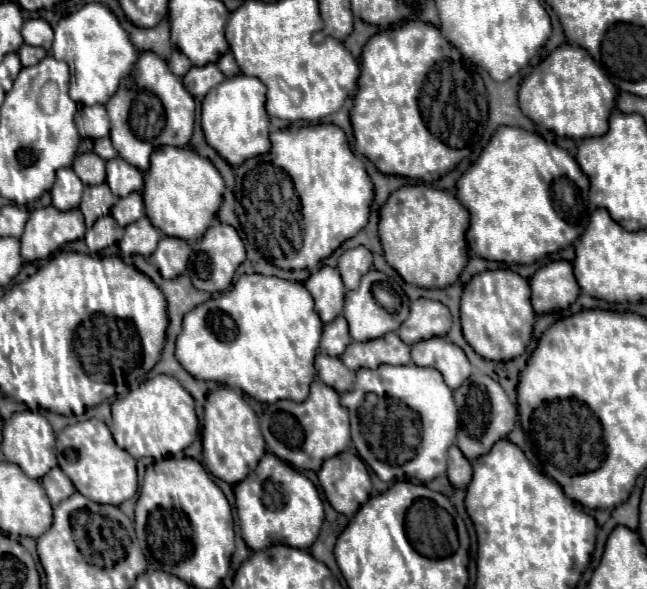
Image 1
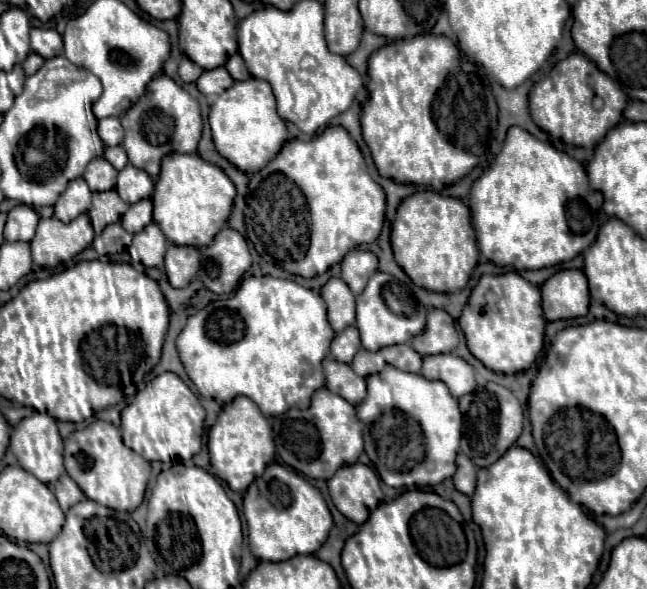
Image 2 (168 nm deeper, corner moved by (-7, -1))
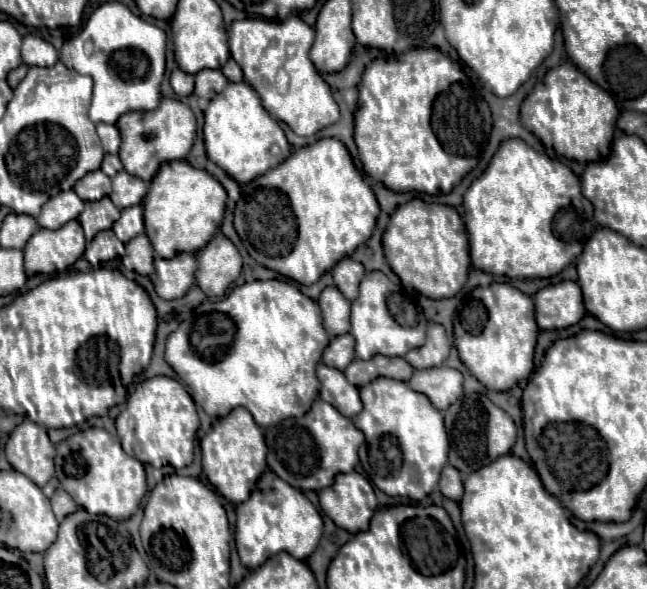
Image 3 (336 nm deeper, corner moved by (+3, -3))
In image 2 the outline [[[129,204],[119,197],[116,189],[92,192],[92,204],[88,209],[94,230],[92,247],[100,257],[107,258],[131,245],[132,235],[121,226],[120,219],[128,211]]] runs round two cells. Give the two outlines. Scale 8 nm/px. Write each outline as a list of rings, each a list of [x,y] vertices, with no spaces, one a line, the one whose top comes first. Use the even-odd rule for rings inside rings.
[[[116,189],[92,192],[92,204],[88,209],[95,235],[100,235],[107,225],[120,222],[129,204],[119,197]]]
[[[121,222],[107,225],[100,235],[95,235],[92,247],[100,257],[107,258],[120,251],[127,250],[131,245],[132,235],[121,226]]]

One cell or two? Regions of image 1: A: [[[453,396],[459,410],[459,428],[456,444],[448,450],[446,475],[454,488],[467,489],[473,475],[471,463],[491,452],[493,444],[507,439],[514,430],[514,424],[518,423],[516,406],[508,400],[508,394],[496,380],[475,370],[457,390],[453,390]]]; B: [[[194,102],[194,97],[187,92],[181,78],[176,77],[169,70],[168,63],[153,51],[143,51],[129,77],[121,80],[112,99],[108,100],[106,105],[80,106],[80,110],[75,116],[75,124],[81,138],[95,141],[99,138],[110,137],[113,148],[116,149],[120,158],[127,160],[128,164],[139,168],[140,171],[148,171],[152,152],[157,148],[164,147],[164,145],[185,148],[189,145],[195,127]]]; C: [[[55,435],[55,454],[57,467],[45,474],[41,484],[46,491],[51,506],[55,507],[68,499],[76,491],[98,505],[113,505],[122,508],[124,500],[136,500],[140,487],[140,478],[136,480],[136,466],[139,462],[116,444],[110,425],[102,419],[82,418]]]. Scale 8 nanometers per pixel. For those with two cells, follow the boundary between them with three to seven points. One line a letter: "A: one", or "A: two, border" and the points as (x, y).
A: two, border (456, 444), (463, 454), (470, 463)
B: two, border (105, 105), (110, 123), (109, 136)
C: two, border (57, 467), (61, 469), (77, 490)

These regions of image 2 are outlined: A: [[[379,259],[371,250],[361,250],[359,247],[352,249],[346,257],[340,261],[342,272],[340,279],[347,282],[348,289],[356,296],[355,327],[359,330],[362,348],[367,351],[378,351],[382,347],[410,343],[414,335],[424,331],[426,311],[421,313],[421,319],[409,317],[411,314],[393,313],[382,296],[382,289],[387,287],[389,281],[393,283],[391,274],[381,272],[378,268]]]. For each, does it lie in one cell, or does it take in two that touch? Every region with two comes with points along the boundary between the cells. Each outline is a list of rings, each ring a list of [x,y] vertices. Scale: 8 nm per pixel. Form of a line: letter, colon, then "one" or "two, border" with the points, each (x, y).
A: two, border (378, 268), (369, 277), (364, 289), (355, 295)

